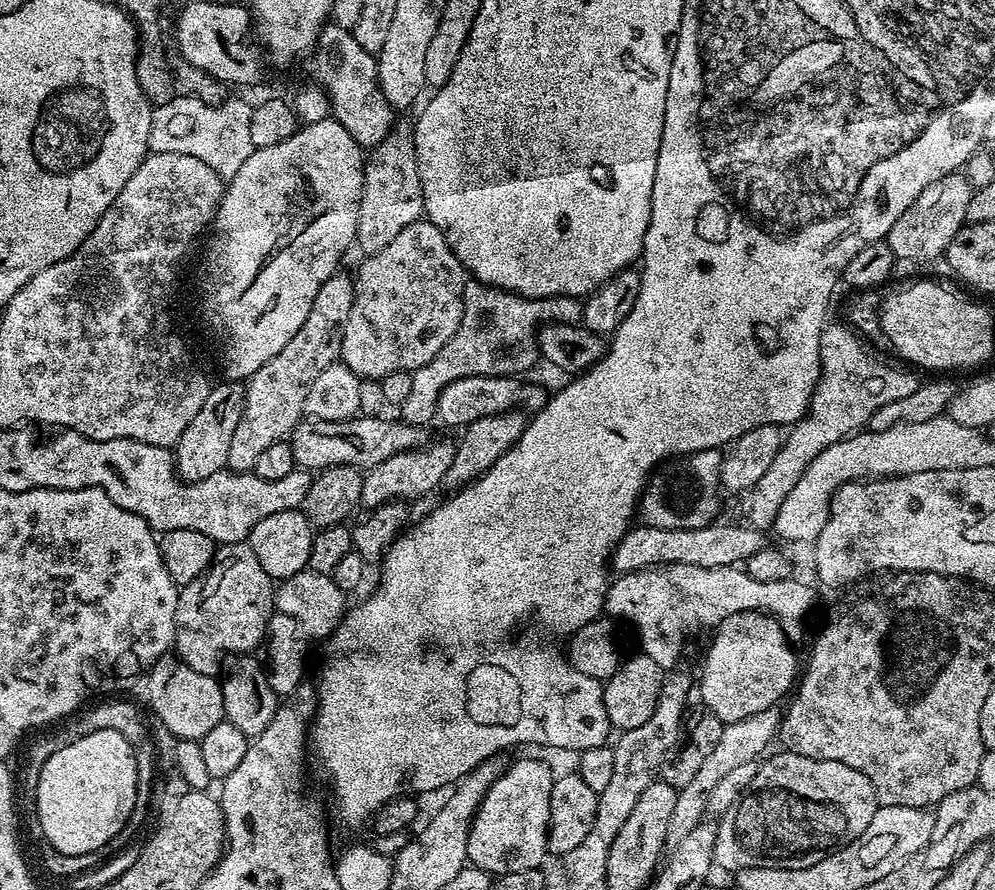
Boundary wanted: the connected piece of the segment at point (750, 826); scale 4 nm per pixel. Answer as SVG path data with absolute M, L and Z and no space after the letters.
M780 750L777 756L769 755L757 767L750 786L738 798L729 812L719 817L714 842L715 867L735 874L741 868L809 868L818 859L817 854L837 852L870 826L877 810L874 786L858 770L842 762L815 760Z

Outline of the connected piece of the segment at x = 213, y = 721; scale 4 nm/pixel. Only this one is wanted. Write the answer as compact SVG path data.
M175 654L159 656L146 673L148 704L160 724L176 740L201 740L224 719L221 681L216 676L198 674Z

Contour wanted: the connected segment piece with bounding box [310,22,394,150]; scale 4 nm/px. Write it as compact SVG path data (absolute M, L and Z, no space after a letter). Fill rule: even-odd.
M329 22L320 30L316 46L310 53L312 80L328 96L331 119L348 131L361 149L377 148L388 136L394 123L394 110L386 102L376 77L376 56L358 46L351 31Z

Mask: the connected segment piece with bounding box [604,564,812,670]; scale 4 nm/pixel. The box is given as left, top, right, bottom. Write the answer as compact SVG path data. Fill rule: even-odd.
M662 564L659 568L617 575L609 583L604 607L609 613L624 611L625 618L636 627L639 651L654 658L662 670L672 670L679 665L676 663L684 652L684 640L690 639L699 628L719 626L733 612L767 610L769 615L779 620L785 636L795 638L802 635L804 619L812 612L812 588L796 579L757 582L740 566L703 568ZM728 588L732 588L732 606L728 605Z

